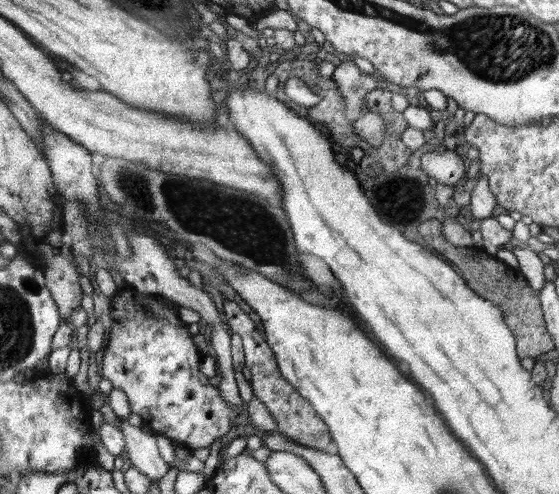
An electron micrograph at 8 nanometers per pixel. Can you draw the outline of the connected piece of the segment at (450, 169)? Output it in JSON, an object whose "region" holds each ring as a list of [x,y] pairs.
{"region":[[[428,151],[420,158],[422,170],[438,183],[455,186],[466,176],[468,162],[454,151]]]}

